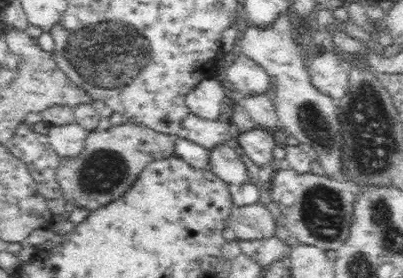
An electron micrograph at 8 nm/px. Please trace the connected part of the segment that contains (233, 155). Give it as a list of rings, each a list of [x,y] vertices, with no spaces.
[[[224,144],[212,149],[212,173],[227,182],[232,188],[250,181],[245,165],[239,160],[233,144]]]

